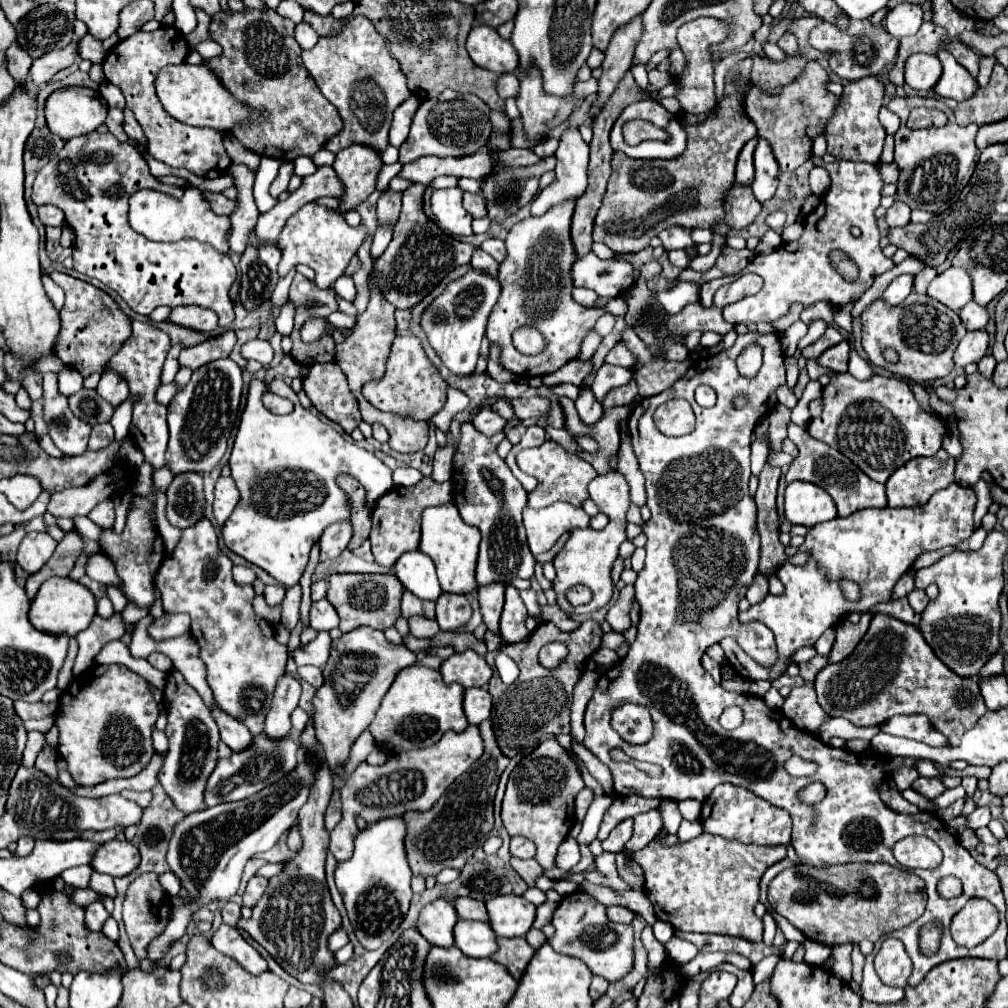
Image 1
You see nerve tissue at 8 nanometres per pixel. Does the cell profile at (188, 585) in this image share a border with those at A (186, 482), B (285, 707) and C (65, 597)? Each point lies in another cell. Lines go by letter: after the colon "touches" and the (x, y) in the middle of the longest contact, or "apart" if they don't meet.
A: touches (194, 524)
B: touches (271, 702)
C: apart

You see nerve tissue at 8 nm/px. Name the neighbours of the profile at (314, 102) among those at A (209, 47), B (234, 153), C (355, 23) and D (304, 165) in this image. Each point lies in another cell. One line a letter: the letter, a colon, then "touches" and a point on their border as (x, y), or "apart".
A: touches (221, 48)
B: touches (244, 145)
C: touches (323, 96)
D: touches (302, 155)

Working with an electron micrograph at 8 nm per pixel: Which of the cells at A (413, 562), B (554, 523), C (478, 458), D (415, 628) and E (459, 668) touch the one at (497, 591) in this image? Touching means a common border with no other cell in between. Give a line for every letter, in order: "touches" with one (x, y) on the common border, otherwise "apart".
A: apart
B: apart
C: touches (492, 583)
D: apart
E: apart

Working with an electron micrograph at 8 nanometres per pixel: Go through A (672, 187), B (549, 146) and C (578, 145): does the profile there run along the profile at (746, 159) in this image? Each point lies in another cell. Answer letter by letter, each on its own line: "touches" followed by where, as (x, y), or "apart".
A: touches (737, 157)
B: apart
C: apart

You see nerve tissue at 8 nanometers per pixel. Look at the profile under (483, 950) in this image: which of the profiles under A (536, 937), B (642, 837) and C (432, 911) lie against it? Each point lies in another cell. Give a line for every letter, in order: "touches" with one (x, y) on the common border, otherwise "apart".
A: apart
B: apart
C: touches (452, 932)

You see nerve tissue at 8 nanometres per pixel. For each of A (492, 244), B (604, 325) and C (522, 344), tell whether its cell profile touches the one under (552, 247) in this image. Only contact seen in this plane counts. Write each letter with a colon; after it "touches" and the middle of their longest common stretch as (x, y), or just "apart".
A: touches (506, 252)
B: touches (602, 315)
C: touches (531, 328)

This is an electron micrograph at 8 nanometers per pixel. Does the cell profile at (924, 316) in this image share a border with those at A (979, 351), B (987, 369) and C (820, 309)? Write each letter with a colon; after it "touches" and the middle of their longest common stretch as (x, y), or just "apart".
A: touches (955, 349)
B: apart
C: apart

